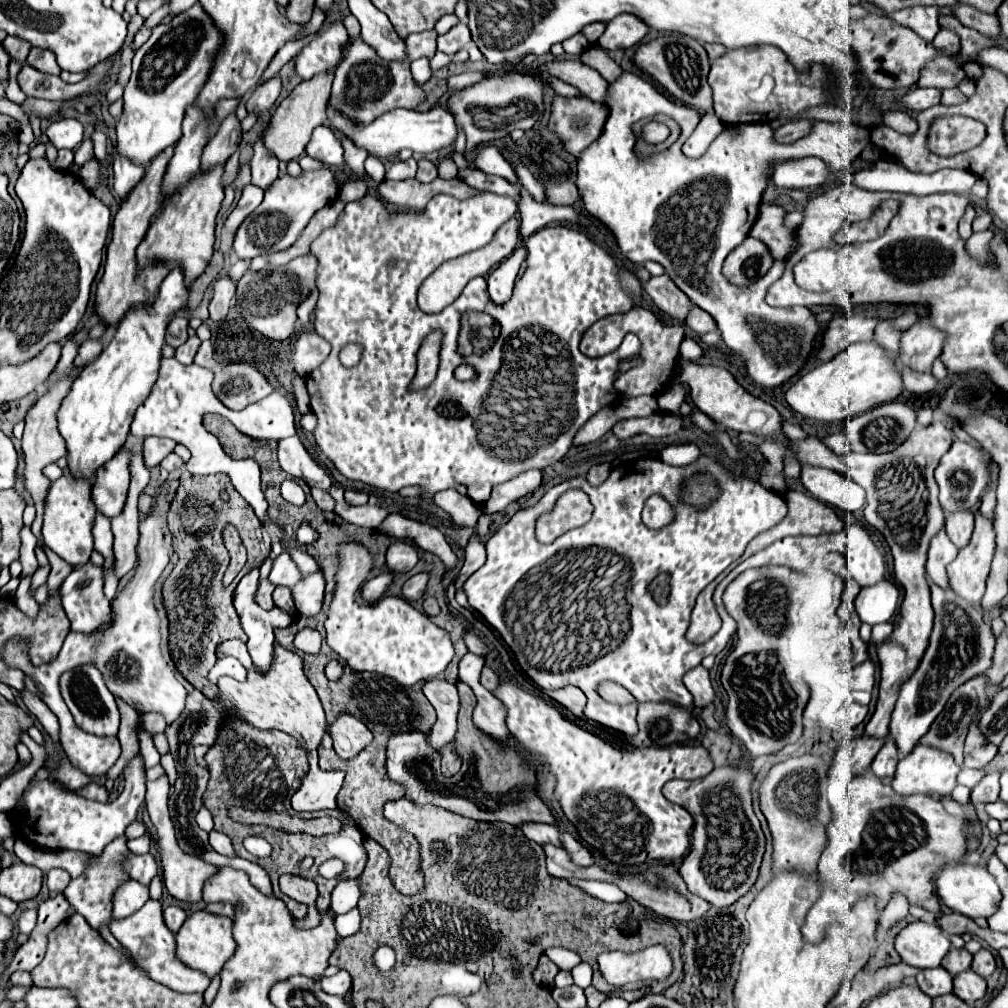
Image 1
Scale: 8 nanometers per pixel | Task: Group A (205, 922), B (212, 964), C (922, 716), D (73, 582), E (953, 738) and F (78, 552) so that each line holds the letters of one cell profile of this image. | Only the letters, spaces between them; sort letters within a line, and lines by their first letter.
A B
C
D
E
F

